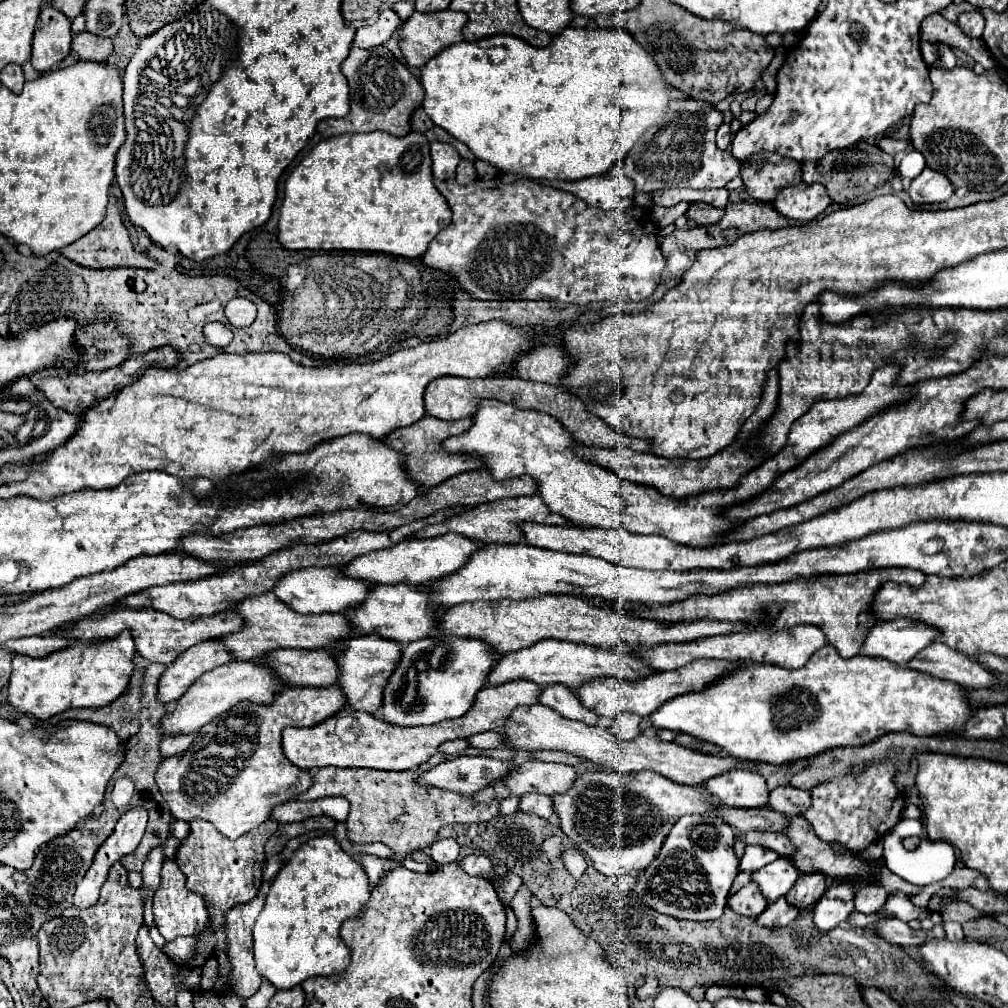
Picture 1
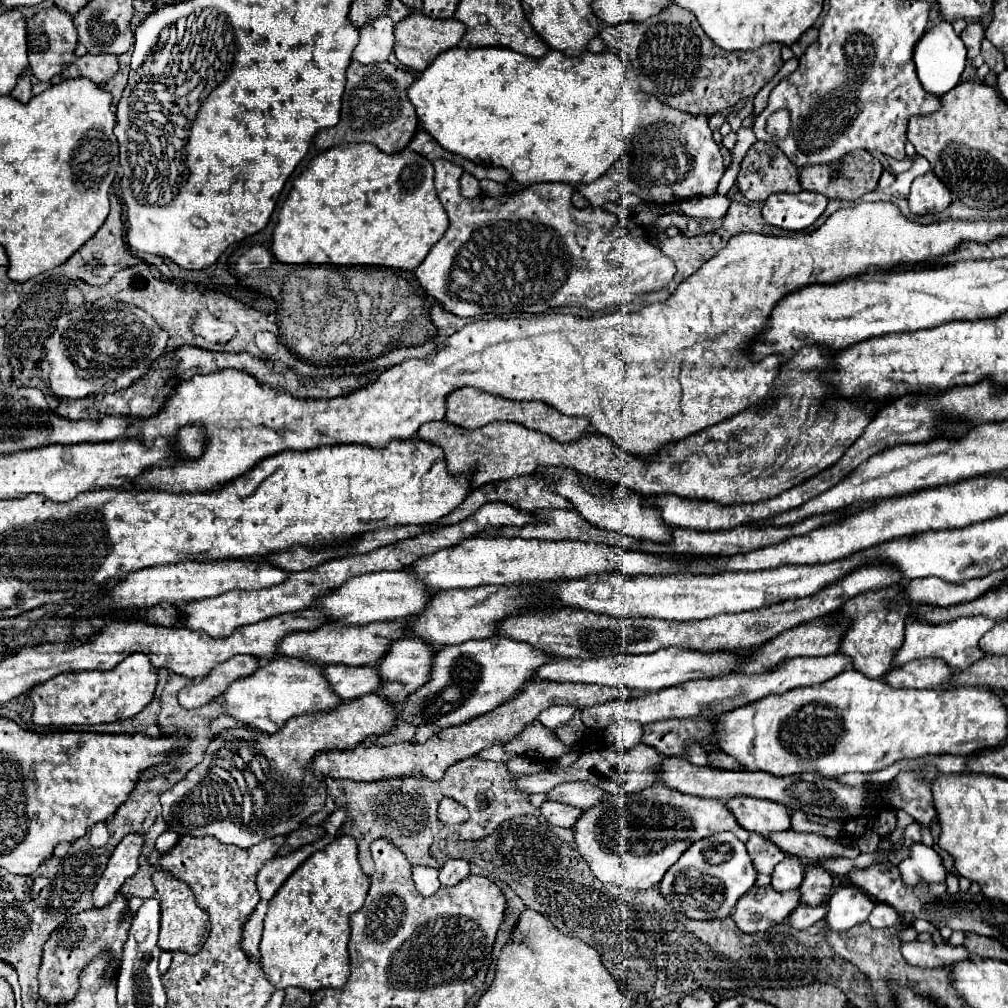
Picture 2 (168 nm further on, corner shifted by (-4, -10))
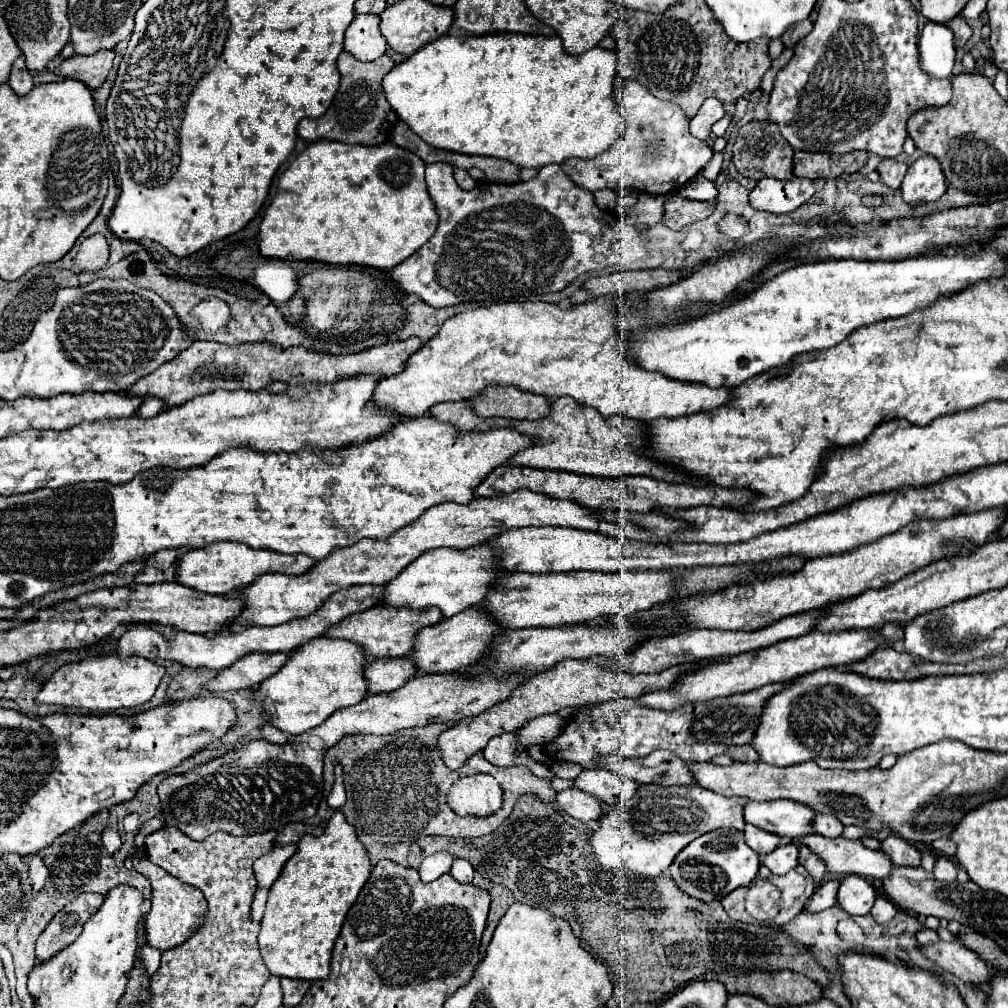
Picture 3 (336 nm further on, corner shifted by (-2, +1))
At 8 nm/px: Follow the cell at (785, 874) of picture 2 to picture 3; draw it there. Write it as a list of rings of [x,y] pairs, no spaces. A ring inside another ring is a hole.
[[[794,844],[778,846],[774,852],[764,856],[762,864],[768,866],[772,870],[772,874],[786,874],[798,866],[798,846],[794,846]]]

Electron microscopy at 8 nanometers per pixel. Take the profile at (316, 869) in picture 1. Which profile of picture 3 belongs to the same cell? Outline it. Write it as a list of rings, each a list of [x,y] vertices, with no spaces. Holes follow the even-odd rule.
[[[336,812],[322,836],[304,836],[294,856],[270,888],[262,930],[258,934],[260,954],[268,970],[278,978],[324,980],[330,974],[334,940],[346,912],[370,876],[372,864],[366,848],[342,812]]]

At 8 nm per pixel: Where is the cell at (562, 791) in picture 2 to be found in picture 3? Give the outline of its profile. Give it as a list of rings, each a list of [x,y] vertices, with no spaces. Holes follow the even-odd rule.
[[[598,768],[598,770],[582,770],[580,776],[574,780],[578,790],[590,792],[592,796],[598,796],[604,804],[618,804],[620,800],[630,800],[638,792],[638,784],[622,774]]]

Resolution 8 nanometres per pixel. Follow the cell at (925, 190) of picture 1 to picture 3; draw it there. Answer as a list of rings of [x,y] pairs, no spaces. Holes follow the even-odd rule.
[[[920,156],[914,164],[910,164],[908,174],[902,180],[902,198],[908,204],[934,202],[946,192],[946,178],[940,170],[940,164],[934,156]]]

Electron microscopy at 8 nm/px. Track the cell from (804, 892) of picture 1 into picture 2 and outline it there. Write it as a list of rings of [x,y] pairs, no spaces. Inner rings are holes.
[[[808,867],[800,885],[800,905],[818,907],[826,901],[832,889],[832,875],[820,867]]]

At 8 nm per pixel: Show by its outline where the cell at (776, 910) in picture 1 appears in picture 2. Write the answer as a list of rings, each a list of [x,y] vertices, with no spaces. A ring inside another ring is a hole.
[[[798,907],[788,915],[786,925],[798,931],[804,931],[812,927],[816,921],[820,921],[824,915],[826,915],[826,907]]]

